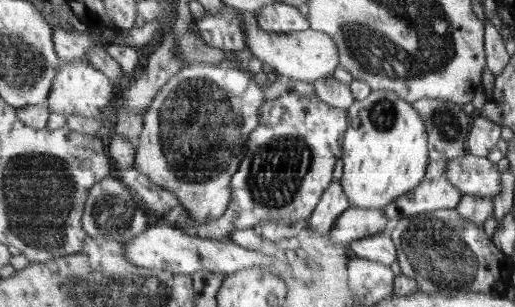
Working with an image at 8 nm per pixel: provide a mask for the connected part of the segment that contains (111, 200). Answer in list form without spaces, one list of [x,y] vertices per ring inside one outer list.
[[[115,174],[106,177],[91,189],[83,215],[83,226],[88,236],[129,241],[153,224],[155,223],[150,216],[150,209],[146,209],[134,191]]]

